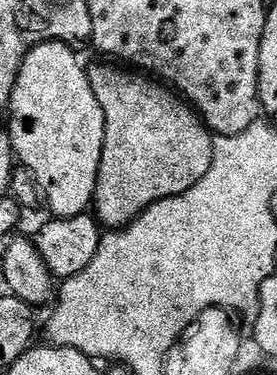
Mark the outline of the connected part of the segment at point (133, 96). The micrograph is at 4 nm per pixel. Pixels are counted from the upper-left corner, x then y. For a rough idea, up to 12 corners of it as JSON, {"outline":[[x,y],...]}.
{"outline":[[87,69],[93,213],[121,229],[205,179],[213,134],[166,84]]}

